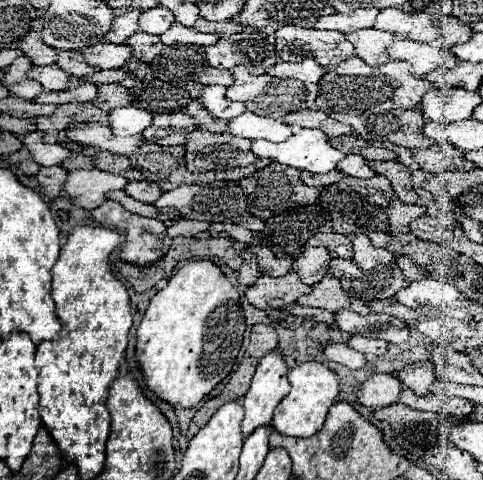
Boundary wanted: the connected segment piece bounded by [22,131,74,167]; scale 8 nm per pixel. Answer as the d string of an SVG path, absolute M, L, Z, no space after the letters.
M34 131L34 133L28 133L22 141L26 145L26 149L32 153L34 161L40 163L42 167L50 167L50 165L60 165L64 159L72 157L74 151L70 151L68 147L60 145L60 143L44 143L42 141L44 133L42 131Z

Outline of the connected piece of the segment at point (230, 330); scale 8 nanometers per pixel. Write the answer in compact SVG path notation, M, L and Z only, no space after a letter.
M210 259L188 261L176 271L174 277L170 277L168 285L152 297L144 313L144 319L138 327L136 355L148 389L152 389L160 399L168 401L174 407L194 407L232 371L234 359L242 345L244 329L246 327L244 311L240 307L240 293L226 277L226 273L220 269L220 265L212 263Z

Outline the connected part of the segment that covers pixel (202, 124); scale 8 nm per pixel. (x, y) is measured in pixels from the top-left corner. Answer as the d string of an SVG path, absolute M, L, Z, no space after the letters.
M192 99L186 107L186 113L192 115L196 119L198 129L206 129L206 131L214 131L214 133L224 133L228 131L228 121L226 119L218 119L214 117L200 99Z

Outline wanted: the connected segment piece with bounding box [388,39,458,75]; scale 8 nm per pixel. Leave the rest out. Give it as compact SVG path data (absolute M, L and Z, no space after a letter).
M412 39L396 41L388 49L388 55L390 55L390 59L410 61L414 75L428 75L428 73L436 71L438 65L442 65L444 69L452 69L458 63L456 57L452 57L452 53L448 53L448 49L432 47L430 43L420 43L420 41L412 41Z

